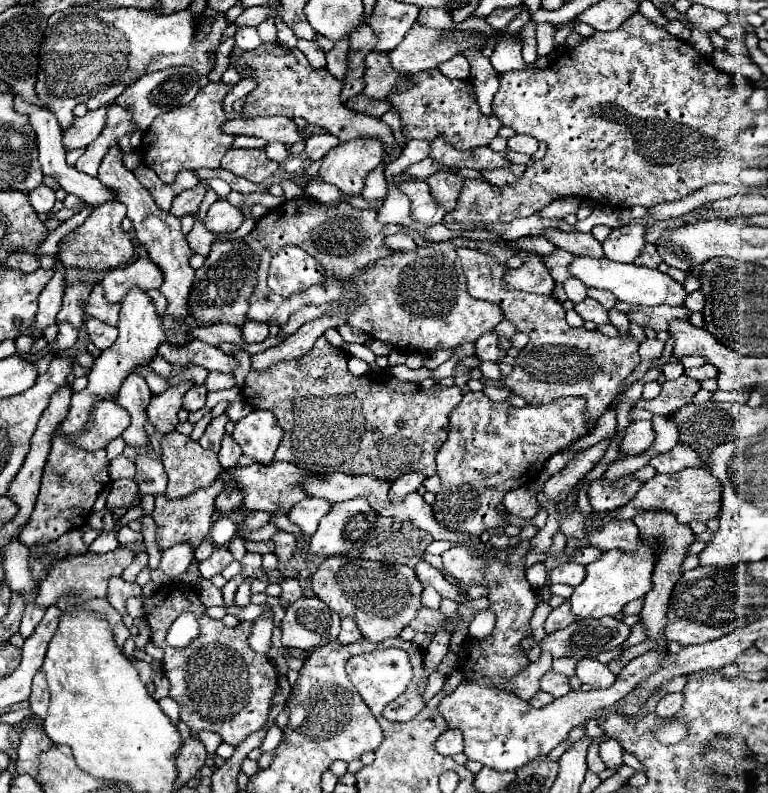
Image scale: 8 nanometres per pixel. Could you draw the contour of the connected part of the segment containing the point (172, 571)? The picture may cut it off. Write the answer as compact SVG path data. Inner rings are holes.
M180 543L180 545L174 545L172 549L166 549L162 553L160 569L170 579L174 579L178 573L184 573L192 561L194 561L194 547L186 545L186 543Z

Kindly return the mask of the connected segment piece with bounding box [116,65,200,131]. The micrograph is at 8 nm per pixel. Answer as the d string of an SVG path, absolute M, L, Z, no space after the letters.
M170 67L170 69L164 69L164 71L158 71L158 73L148 73L148 75L142 75L134 85L128 85L124 89L124 93L118 97L118 105L122 107L128 107L134 111L134 131L136 129L142 129L146 131L152 121L160 115L160 113L166 113L166 111L172 111L184 103L190 103L194 99L194 95L198 93L198 75L192 67Z

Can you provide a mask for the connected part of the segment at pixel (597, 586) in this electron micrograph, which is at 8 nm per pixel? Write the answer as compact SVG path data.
M640 543L636 555L620 553L620 551L606 551L598 561L586 565L586 577L584 581L574 587L574 593L570 597L572 613L576 615L576 621L584 619L600 619L600 617L616 617L622 607L634 599L644 597L652 587L652 567L654 567L654 553L652 547L646 543Z

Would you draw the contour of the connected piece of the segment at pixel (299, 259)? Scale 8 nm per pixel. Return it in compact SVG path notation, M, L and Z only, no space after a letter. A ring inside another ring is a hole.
M286 245L284 249L280 249L280 253L272 257L268 269L268 287L282 297L304 291L312 283L320 283L322 279L322 265L314 257L308 257L306 251L294 245Z

